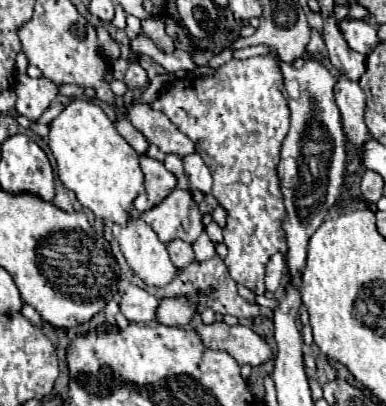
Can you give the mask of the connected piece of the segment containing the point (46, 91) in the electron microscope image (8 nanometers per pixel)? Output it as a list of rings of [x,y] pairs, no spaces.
[[[20,74],[16,78],[16,94],[16,112],[34,122],[58,96],[58,84],[50,82],[48,78],[30,78],[26,74]]]

